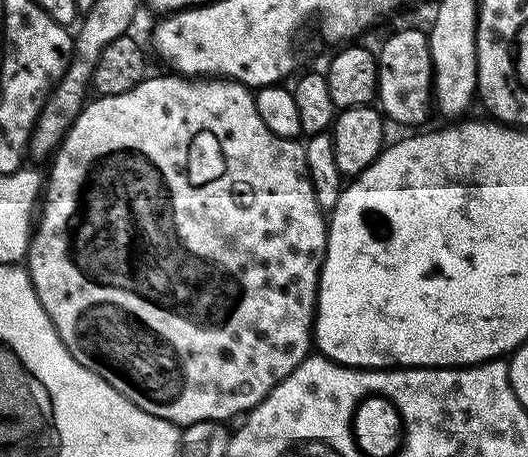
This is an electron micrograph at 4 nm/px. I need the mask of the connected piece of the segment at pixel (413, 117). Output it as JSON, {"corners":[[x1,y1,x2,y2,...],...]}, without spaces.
{"corners":[[395,31,383,43,383,48,378,48,379,60,379,89,377,92,377,107,388,120,400,123,407,129,415,129,418,123,423,123,433,115,433,84,435,81,434,65,431,63,428,32,423,31]]}

